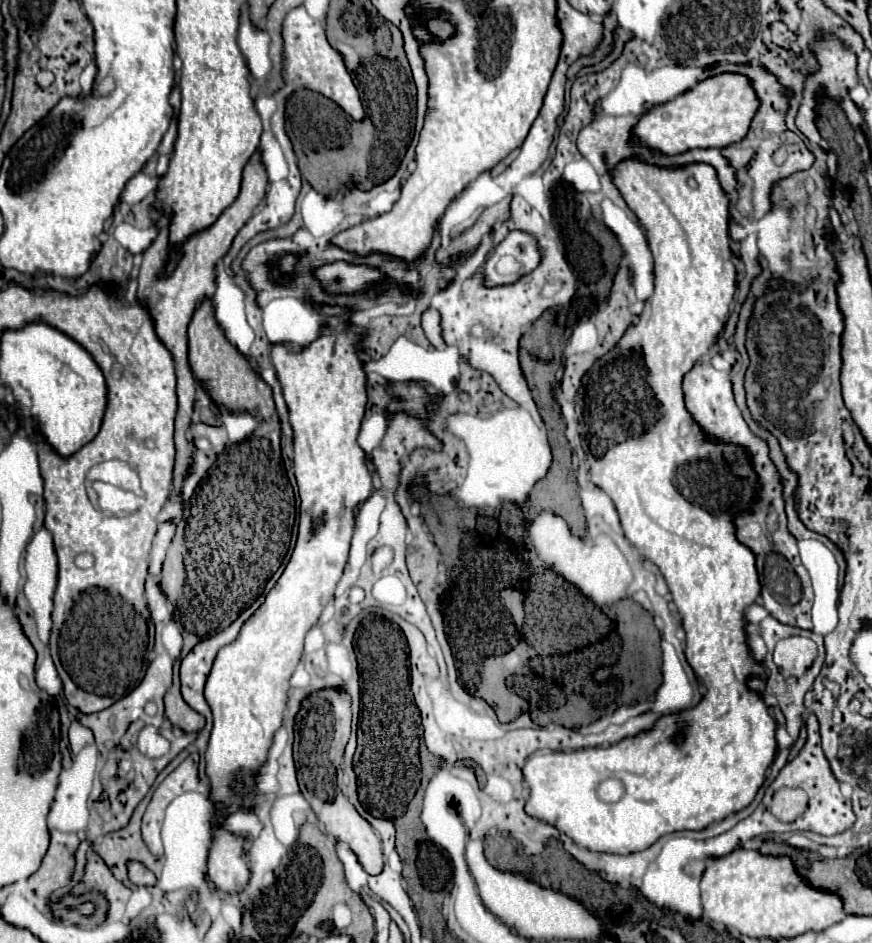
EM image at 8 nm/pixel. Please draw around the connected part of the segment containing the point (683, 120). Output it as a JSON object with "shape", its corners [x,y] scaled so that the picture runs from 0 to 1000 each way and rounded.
{"shape":[[[826,77],[736,122],[725,139],[725,145],[729,152],[761,160],[764,164],[784,162],[796,156],[833,156],[856,145],[867,116],[872,116],[872,107],[867,107],[862,86],[858,86],[851,77]]]}

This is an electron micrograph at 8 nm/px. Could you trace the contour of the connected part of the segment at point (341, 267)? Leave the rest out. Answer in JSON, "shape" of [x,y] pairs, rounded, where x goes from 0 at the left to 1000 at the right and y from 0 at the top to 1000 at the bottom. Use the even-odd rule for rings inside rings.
{"shape":[[[378,279],[365,285],[365,294],[376,309],[383,311],[404,311],[420,304],[424,298],[436,296],[431,285],[417,281],[399,281],[399,279]],[[390,296],[390,298],[385,298]]]}

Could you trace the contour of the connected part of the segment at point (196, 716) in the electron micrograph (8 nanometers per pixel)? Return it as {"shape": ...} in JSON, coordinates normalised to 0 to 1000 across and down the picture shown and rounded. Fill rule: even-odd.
{"shape":[[[197,726],[188,737],[188,750],[190,750],[190,760],[211,775],[229,775],[234,771],[234,760],[229,760],[229,756],[225,756],[213,748],[204,726]]]}

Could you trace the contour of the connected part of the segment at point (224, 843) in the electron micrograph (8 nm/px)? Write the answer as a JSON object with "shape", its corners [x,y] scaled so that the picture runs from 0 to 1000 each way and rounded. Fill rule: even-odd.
{"shape":[[[255,877],[245,879],[239,928],[255,945],[275,945],[284,936],[284,917],[278,911],[278,890]]]}

